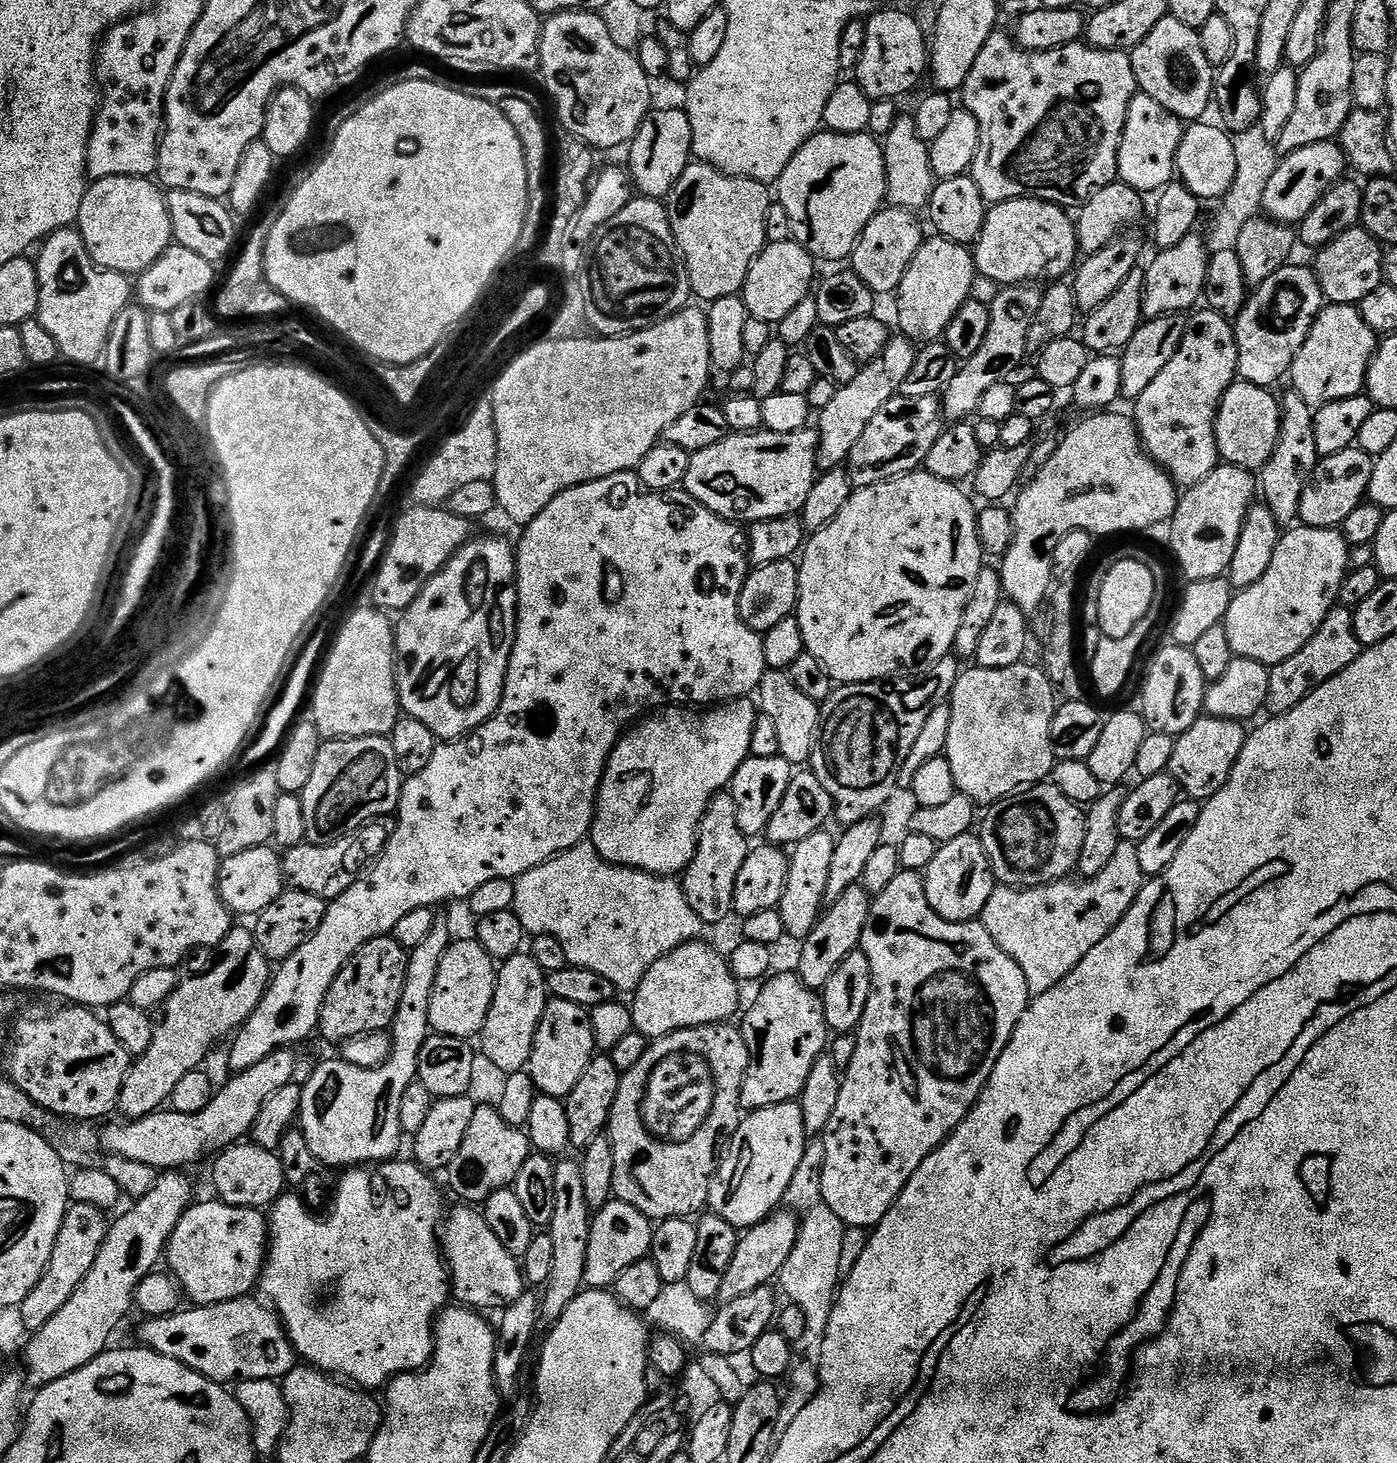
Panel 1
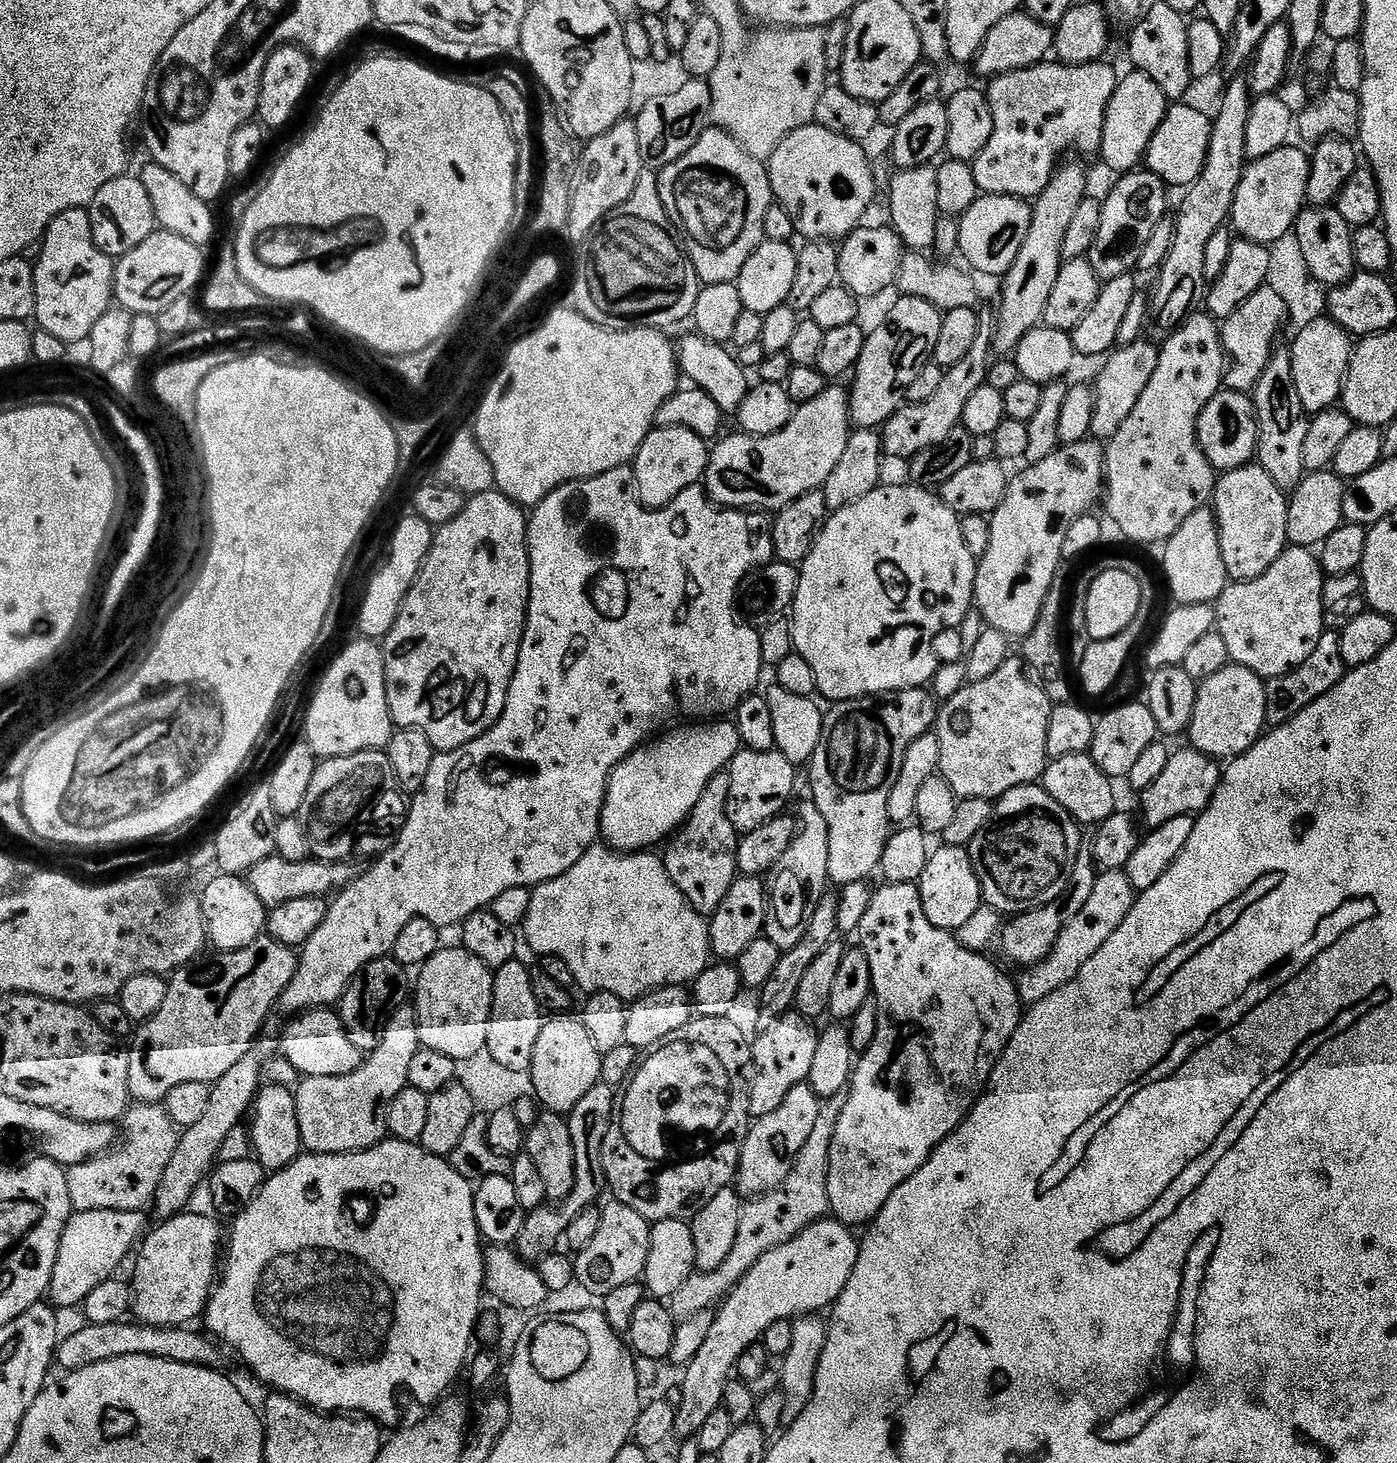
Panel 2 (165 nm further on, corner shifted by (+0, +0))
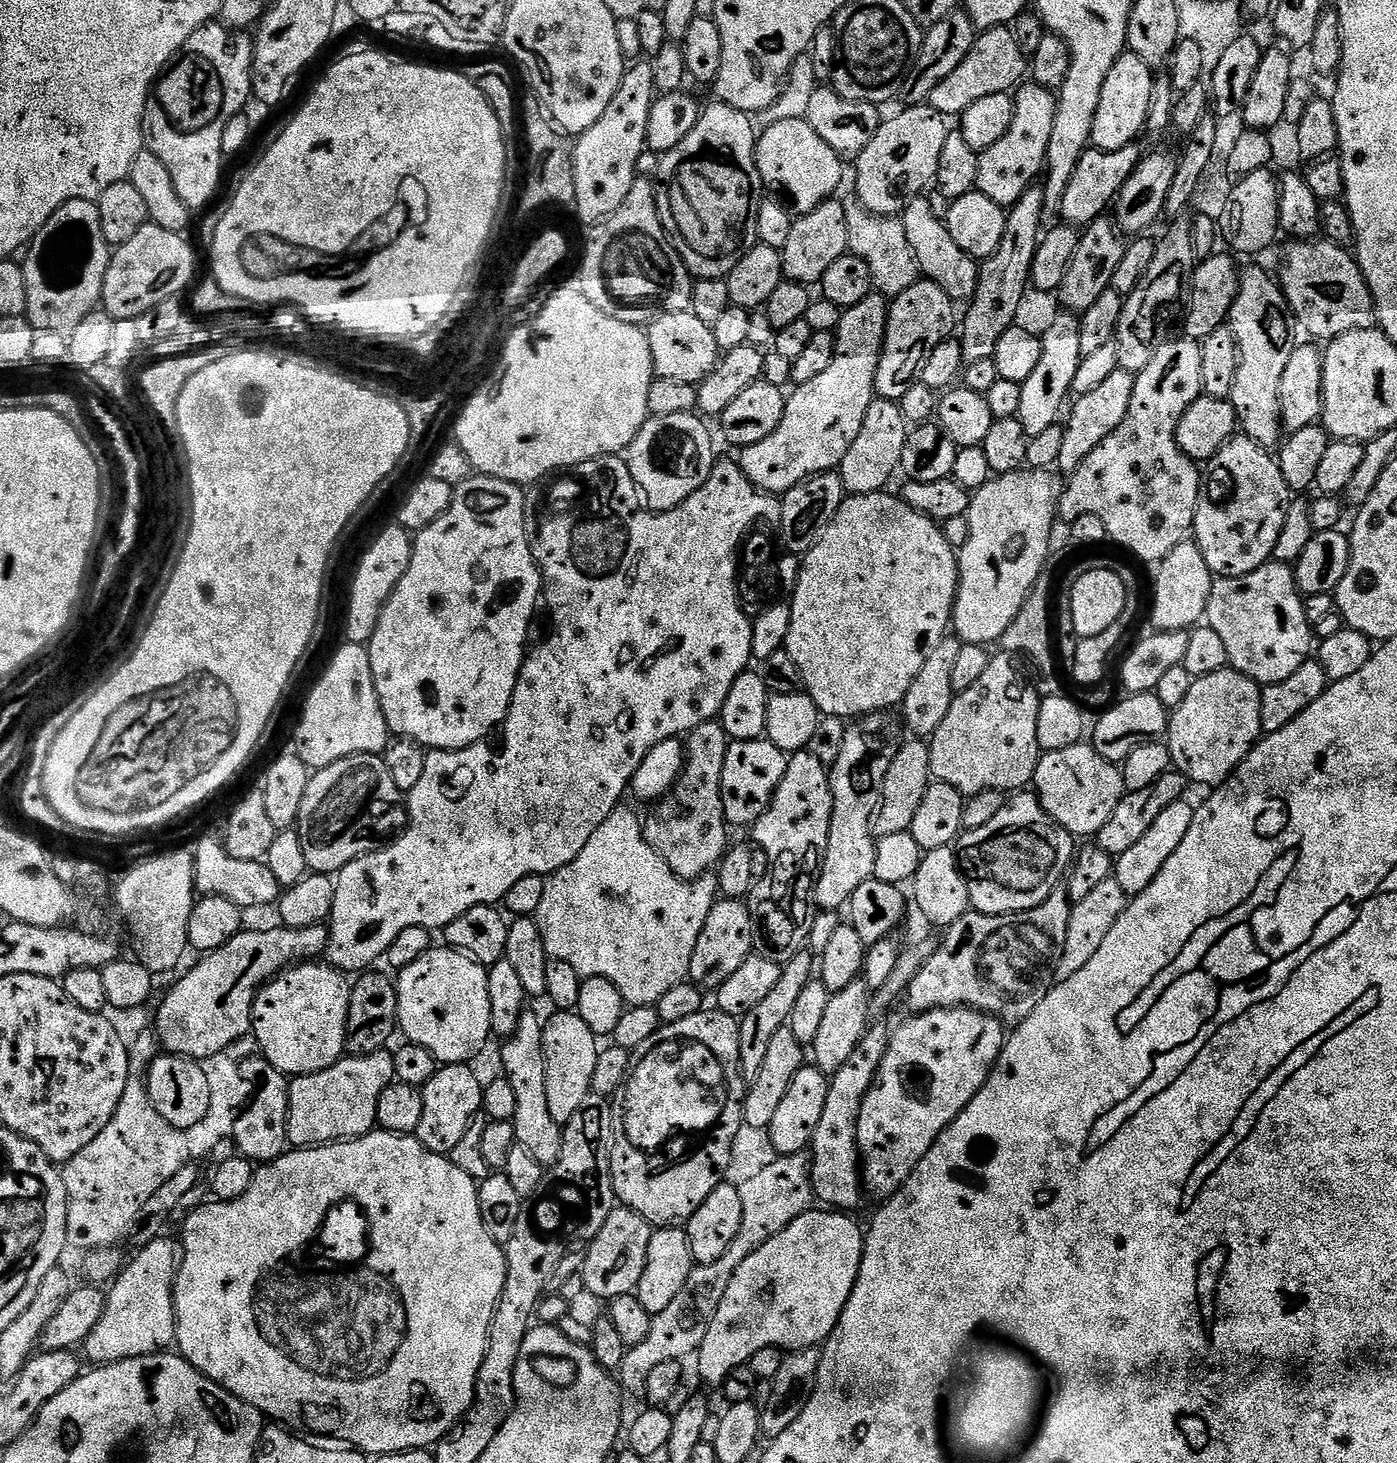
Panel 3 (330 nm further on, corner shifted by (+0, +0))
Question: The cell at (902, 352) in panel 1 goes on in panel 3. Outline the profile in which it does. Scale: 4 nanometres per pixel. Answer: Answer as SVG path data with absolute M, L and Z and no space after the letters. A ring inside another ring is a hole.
M920 278L916 284L910 286L902 294L895 296L888 309L888 325L884 335L884 349L878 362L876 396L879 399L898 402L902 398L902 394L906 394L906 390L910 390L910 386L920 383L920 375L926 366L926 358L930 358L930 354L934 354L934 350L943 340L949 339L953 335L952 323L955 320L957 323L958 312L956 316L956 312L952 308L955 308L954 301L946 294L946 290L942 290L942 286L938 286L932 280L923 278Z

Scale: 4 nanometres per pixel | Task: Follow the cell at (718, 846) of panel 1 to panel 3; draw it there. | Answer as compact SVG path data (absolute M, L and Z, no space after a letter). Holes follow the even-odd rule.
M716 720L699 724L694 731L687 733L684 769L680 772L680 779L670 791L660 797L653 807L657 808L649 814L648 820L646 816L643 821L646 842L663 858L666 866L670 866L670 870L674 870L674 874L678 874L683 880L697 880L699 876L709 875L724 859L724 853L730 847L730 825L724 819L722 810L722 765L726 763L729 743L724 727Z

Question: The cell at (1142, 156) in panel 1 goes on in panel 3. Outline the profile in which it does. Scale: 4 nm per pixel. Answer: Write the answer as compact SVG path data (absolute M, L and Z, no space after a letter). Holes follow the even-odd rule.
M1125 50L1114 62L1114 67L1102 85L1102 95L1098 102L1098 114L1094 114L1094 130L1091 147L1098 152L1122 150L1122 146L1137 143L1148 126L1148 115L1152 102L1152 82L1154 69L1146 66L1138 54Z

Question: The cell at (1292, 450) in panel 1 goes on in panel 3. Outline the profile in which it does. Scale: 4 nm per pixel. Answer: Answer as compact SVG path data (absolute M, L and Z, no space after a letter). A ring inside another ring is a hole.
M1260 268L1241 271L1240 289L1226 324L1240 347L1240 365L1230 397L1239 431L1263 448L1275 449L1285 435L1278 385L1282 383L1282 373L1286 371L1290 354L1298 343L1297 337L1292 337L1294 317L1283 288Z

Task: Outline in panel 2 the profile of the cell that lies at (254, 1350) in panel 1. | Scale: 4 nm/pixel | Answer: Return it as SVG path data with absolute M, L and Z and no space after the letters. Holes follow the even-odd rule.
M121 1322L118 1324L111 1324L110 1326L98 1326L97 1324L88 1324L87 1326L83 1326L84 1328L80 1328L77 1332L72 1332L63 1337L61 1339L57 1349L56 1349L56 1358L55 1363L57 1365L60 1364L64 1367L63 1371L65 1373L69 1372L77 1372L79 1368L85 1368L86 1366L94 1366L98 1362L106 1362L107 1360L113 1360L114 1358L126 1358L127 1356L153 1356L154 1358L162 1358L163 1360L173 1360L174 1362L182 1362L183 1364L199 1364L201 1366L212 1366L217 1362L216 1360L216 1348L217 1345L215 1343L207 1344L206 1341L203 1340L202 1337L199 1336L196 1332L188 1332L192 1330L185 1330L184 1328L151 1328L148 1324L141 1324L139 1322L131 1322L132 1324L128 1324L129 1322Z

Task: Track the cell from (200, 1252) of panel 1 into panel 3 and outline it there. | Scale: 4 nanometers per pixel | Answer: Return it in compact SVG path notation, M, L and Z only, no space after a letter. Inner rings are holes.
M161 1238L150 1242L145 1248L135 1253L137 1256L127 1261L112 1280L106 1292L104 1301L104 1313L98 1318L98 1326L84 1341L82 1352L89 1356L96 1366L116 1364L119 1360L129 1360L139 1356L155 1356L173 1347L176 1338L176 1311L174 1310L174 1298L172 1288L176 1284L176 1269L178 1267L178 1248L171 1244L167 1238Z

